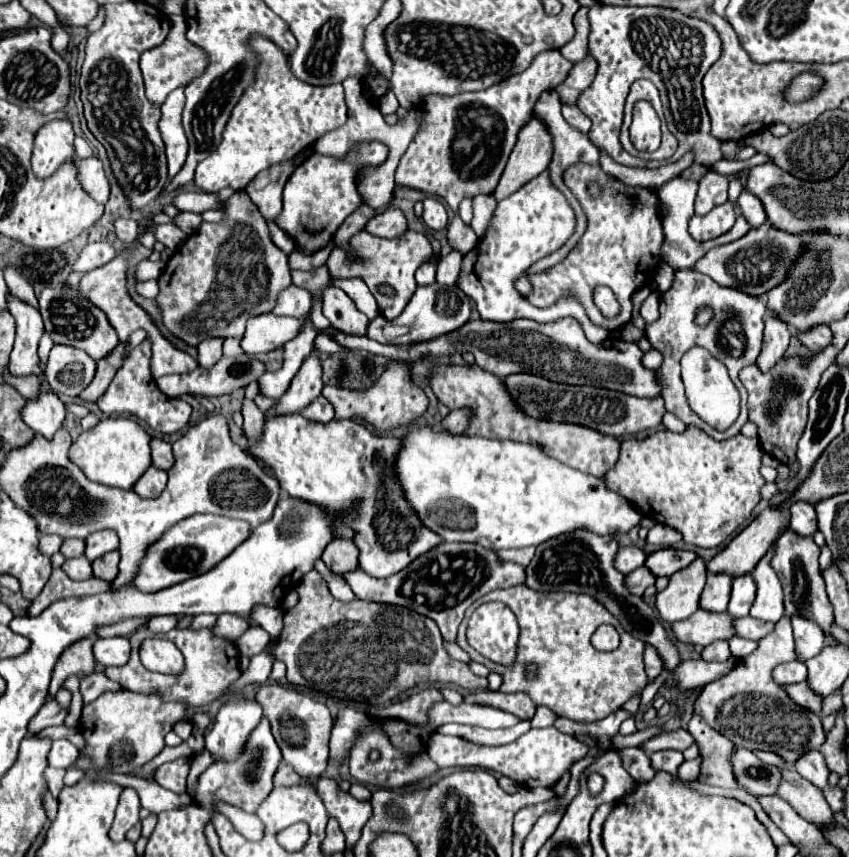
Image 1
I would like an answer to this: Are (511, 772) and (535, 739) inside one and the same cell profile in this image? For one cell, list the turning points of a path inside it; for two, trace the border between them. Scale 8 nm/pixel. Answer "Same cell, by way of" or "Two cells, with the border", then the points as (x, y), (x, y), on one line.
Same cell, by way of (513, 767)

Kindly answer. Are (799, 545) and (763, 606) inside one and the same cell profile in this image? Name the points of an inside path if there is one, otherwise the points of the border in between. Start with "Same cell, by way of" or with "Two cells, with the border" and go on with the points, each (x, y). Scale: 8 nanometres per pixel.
Two cells, with the border (777, 541), (777, 548), (771, 561), (771, 567), (778, 575), (783, 588), (785, 615)

